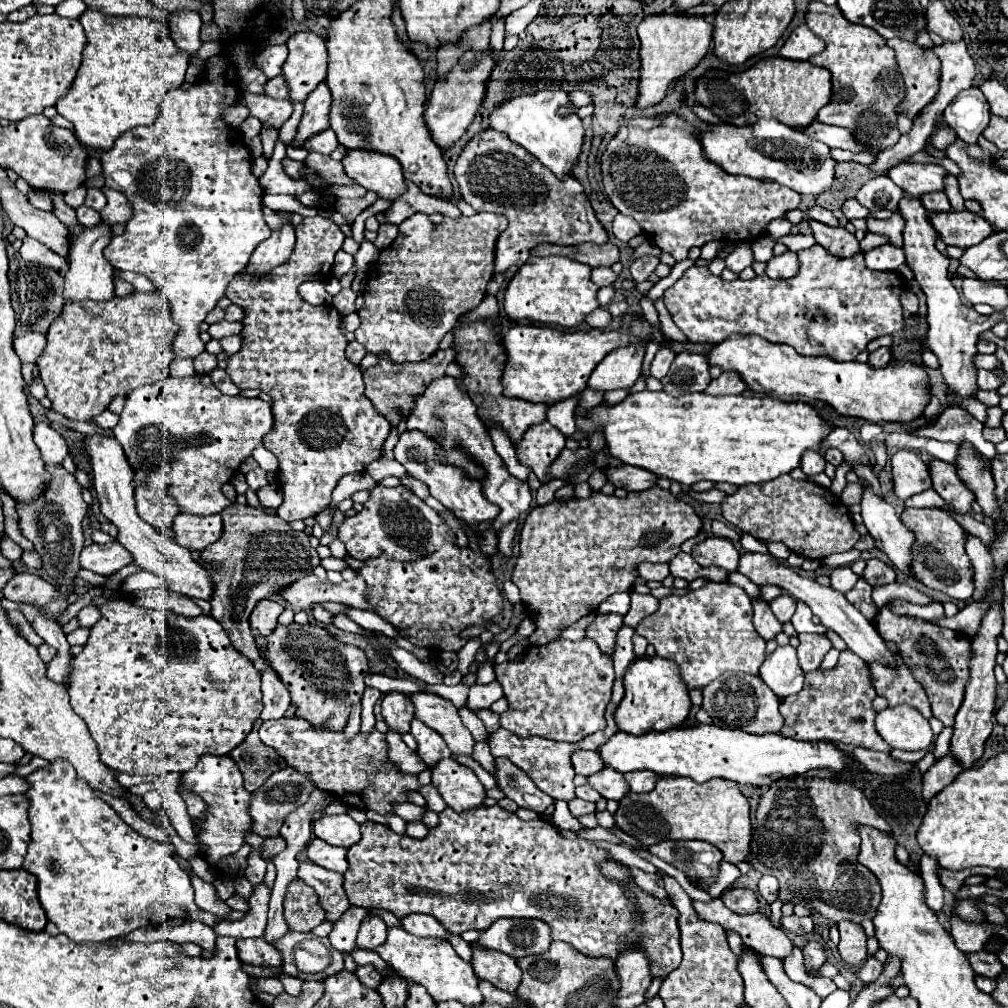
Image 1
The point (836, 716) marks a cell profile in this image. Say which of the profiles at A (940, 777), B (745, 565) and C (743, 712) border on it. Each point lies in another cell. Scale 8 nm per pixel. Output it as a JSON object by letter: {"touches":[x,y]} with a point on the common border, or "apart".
{"A":"apart","B":{"touches":[857,655]},"C":{"touches":[781,716]}}

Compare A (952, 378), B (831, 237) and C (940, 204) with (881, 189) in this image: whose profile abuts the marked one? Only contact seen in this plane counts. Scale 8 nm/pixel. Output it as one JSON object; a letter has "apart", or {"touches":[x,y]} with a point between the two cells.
{"A":{"touches":[899,201]},"B":"apart","C":"apart"}

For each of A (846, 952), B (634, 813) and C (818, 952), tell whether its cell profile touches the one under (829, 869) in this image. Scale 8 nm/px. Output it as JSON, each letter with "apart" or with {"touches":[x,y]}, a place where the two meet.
{"A":{"touches":[850,920]},"B":{"touches":[749,846]},"C":"apart"}

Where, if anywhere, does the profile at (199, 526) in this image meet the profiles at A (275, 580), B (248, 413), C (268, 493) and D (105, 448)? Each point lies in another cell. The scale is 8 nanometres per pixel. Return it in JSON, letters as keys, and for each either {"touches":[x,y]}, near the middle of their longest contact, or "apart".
{"A":{"touches":[220,536]},"B":{"touches":[198,515]},"C":"apart","D":{"touches":[183,546]}}

